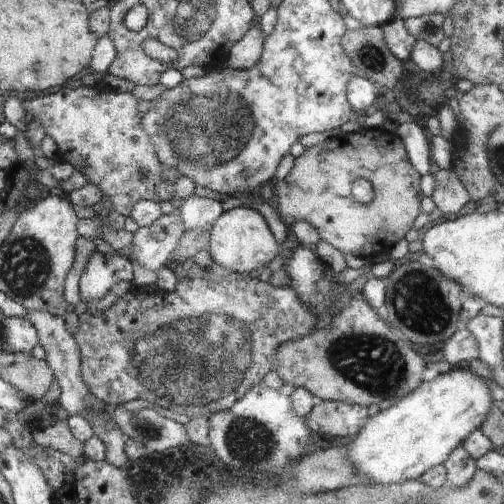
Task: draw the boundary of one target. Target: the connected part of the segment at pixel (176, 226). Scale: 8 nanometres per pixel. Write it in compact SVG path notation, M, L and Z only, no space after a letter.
M176 212L162 214L150 226L139 227L133 233L131 254L140 266L162 270L170 263L172 252L184 234L184 226Z

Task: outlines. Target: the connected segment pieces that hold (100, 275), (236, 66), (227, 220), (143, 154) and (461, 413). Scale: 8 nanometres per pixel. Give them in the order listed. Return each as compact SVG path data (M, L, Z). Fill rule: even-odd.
M96 251L92 256L89 256L86 263L86 268L82 273L79 282L79 293L81 301L88 304L97 302L103 296L108 294L108 290L112 289L114 284L124 282L124 280L133 282L132 263L127 257L114 254L114 256L104 256L102 252Z
M259 25L250 27L246 36L230 49L224 67L232 70L250 70L260 60L264 39Z
M236 207L225 211L208 231L210 234L208 250L212 260L230 272L244 275L244 272L260 270L266 264L270 264L278 254L278 244L270 228L266 226L260 213L253 208Z
M68 84L53 94L22 101L25 112L32 112L35 123L54 138L57 157L62 157L58 160L70 162L90 183L98 185L110 198L112 209L125 218L131 216L137 202L171 200L162 198L164 194L152 194L160 184L162 168L156 160L152 140L143 124L143 114L137 106L138 99L131 93L85 86L73 90ZM102 180L110 186L108 190L102 188Z
M457 366L448 372L440 373L431 381L426 381L413 393L397 399L390 408L371 416L370 420L366 421L366 428L361 430L356 438L348 441L348 458L356 473L360 478L365 478L366 482L394 485L414 479L420 480L433 466L443 465L450 454L463 445L475 431L481 430L492 412L492 398L480 376Z

